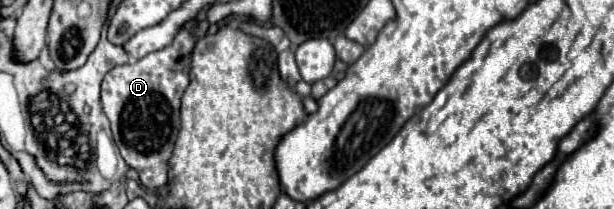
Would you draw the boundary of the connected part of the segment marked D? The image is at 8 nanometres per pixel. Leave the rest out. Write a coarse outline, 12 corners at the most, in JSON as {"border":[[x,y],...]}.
{"border":[[208,20],[112,68],[102,106],[140,184],[166,184]]}

